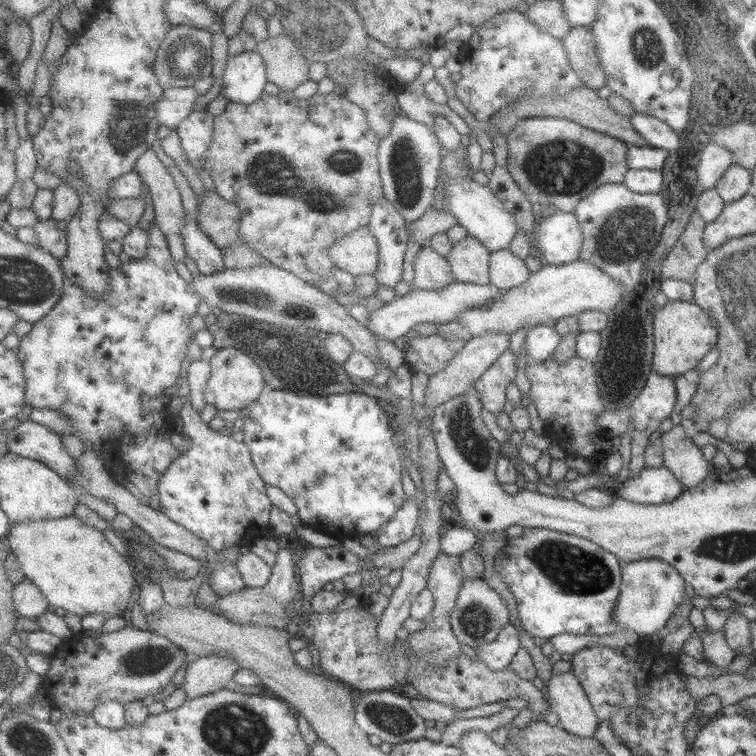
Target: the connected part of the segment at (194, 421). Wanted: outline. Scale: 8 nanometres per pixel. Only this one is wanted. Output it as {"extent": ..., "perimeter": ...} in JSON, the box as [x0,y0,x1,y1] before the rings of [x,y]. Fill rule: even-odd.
{"extent":[160,400,275,551],"perimeter":[[[191,400],[190,403],[182,406],[180,417],[185,421],[185,432],[193,441],[189,449],[184,451],[183,456],[175,460],[170,471],[160,482],[163,510],[172,520],[183,524],[196,533],[196,536],[206,540],[214,551],[222,551],[234,546],[240,547],[242,551],[251,549],[260,538],[273,534],[271,518],[275,510],[275,502],[269,495],[270,485],[260,474],[251,448],[245,441],[238,442],[233,438],[230,431],[212,430],[210,424],[204,422],[201,412],[192,406]]]}

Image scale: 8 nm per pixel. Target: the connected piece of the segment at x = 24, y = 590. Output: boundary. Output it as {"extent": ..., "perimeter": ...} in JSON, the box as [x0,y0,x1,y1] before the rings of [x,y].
{"extent":[15,578,50,619],"perimeter":[[[30,578],[15,587],[15,605],[22,616],[35,619],[46,614],[50,604],[43,590]]]}

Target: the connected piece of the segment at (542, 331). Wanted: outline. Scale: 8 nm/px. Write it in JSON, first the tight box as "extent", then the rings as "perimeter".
{"extent":[524,324,561,363],"perimeter":[[[553,324],[536,325],[526,330],[524,347],[527,350],[530,362],[541,363],[550,359],[561,341],[561,334]]]}

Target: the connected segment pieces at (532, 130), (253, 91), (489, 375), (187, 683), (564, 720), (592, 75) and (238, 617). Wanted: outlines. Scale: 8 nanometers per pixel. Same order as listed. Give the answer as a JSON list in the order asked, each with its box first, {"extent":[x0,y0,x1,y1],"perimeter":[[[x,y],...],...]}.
[{"extent":[507,116,629,213],"perimeter":[[[546,116],[520,119],[507,137],[507,167],[516,184],[532,204],[556,206],[557,211],[573,213],[578,203],[599,186],[625,181],[629,145],[586,128],[573,120]]]},{"extent":[222,49,270,104],"perimeter":[[[256,49],[232,56],[222,92],[237,103],[254,104],[270,83],[267,61]]]},{"extent":[476,348,517,417],"perimeter":[[[508,348],[476,382],[484,407],[496,417],[503,412],[507,400],[506,388],[516,378],[517,364],[516,354]]]},{"extent":[182,655,240,700],"perimeter":[[[218,655],[195,657],[188,666],[182,688],[189,700],[209,696],[231,688],[240,669],[233,658]]]},{"extent":[545,671,600,736],"perimeter":[[[571,671],[554,674],[545,683],[545,691],[550,707],[558,715],[558,726],[574,736],[594,736],[600,721],[576,675]]]},{"extent":[562,27,606,89],"perimeter":[[[572,27],[566,38],[562,38],[570,59],[570,66],[584,87],[600,89],[606,86],[606,72],[600,66],[595,47],[595,36],[591,27]]]},{"extent":[219,541,305,630],"perimeter":[[[284,541],[279,561],[274,566],[273,577],[270,584],[265,587],[245,588],[243,591],[229,595],[221,595],[219,608],[223,614],[236,624],[247,624],[248,626],[260,626],[268,628],[279,628],[279,630],[295,629],[296,620],[288,618],[288,606],[296,602],[298,594],[303,592],[305,584],[298,578],[297,556],[290,550],[290,546]]]}]

